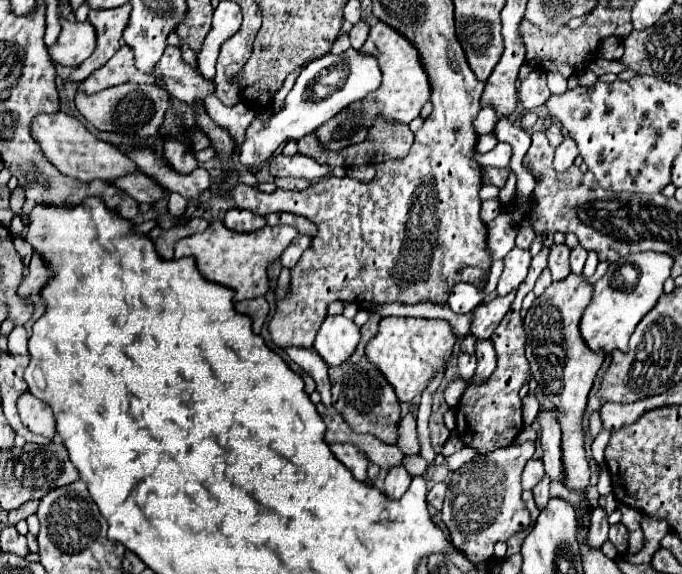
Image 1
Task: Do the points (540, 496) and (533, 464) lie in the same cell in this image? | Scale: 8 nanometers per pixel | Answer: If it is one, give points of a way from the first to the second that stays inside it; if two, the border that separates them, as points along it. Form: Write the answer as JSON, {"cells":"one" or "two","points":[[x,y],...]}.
{"cells":"two","points":[[532,490],[536,485],[538,485],[538,483],[540,483],[540,481],[542,481],[542,479],[546,475]]}

